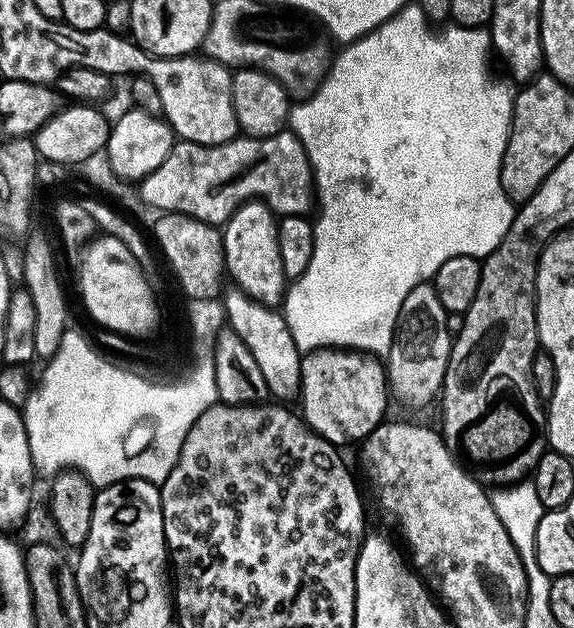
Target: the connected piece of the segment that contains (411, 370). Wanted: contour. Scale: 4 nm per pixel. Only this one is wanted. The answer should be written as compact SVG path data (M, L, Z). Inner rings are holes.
M434 283L413 286L405 302L401 302L401 314L393 334L391 349L385 357L385 373L392 393L411 404L427 404L440 395L445 370L451 353L452 329L447 329L449 313L437 298Z

